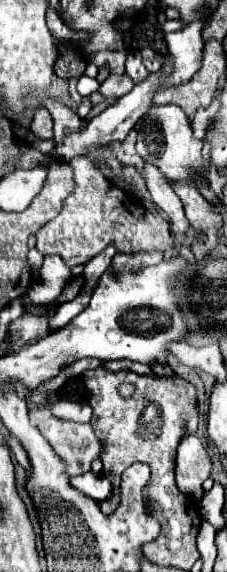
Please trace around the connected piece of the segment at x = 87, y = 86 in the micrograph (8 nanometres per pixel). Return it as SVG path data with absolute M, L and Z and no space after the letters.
M81 76L79 78L79 84L77 84L77 92L85 98L89 94L93 94L95 90L99 88L99 82L95 78L89 78L89 76Z

